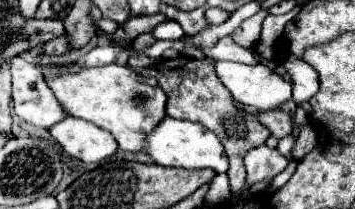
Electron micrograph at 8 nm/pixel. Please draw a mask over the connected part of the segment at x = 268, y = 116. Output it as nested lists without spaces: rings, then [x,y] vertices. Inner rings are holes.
[[[280,109],[256,113],[254,117],[256,117],[262,125],[266,125],[266,129],[270,131],[270,135],[274,135],[276,139],[282,139],[282,137],[286,137],[286,135],[292,133],[292,129],[290,129],[292,117],[290,117],[288,113],[284,113],[284,111],[280,111]]]

